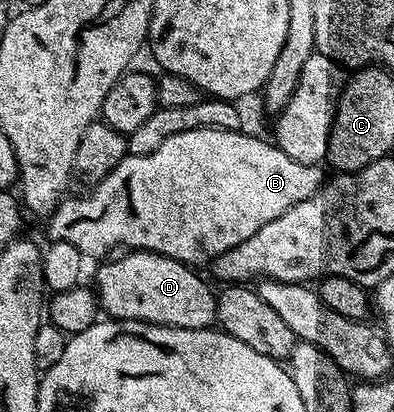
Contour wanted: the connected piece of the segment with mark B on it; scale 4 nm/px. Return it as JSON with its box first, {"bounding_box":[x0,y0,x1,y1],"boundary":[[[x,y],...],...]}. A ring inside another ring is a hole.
{"bounding_box":[47,130,325,263],"boundary":[[[194,130],[169,136],[157,152],[149,156],[136,154],[125,157],[105,180],[98,182],[88,198],[64,197],[50,215],[51,227],[47,238],[53,242],[73,244],[88,259],[103,260],[112,253],[114,246],[128,251],[147,250],[151,254],[163,254],[178,262],[210,263],[218,254],[233,249],[249,240],[253,232],[265,228],[269,220],[277,220],[293,204],[309,200],[325,181],[323,166],[306,166],[293,160],[274,141],[265,142],[239,130]]]}

